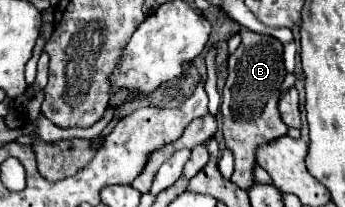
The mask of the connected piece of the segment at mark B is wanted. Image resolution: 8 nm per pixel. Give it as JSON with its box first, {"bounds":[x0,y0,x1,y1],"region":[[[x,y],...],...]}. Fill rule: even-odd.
{"bounds":[221,27,287,189],"region":[[[241,27],[241,45],[235,53],[229,55],[229,77],[223,87],[221,99],[221,131],[227,147],[235,157],[235,173],[231,181],[241,189],[249,189],[253,185],[253,165],[255,165],[255,149],[261,143],[273,141],[287,133],[287,125],[281,121],[277,111],[279,87],[285,79],[283,67],[283,43],[275,37],[255,33],[247,27]]]}

